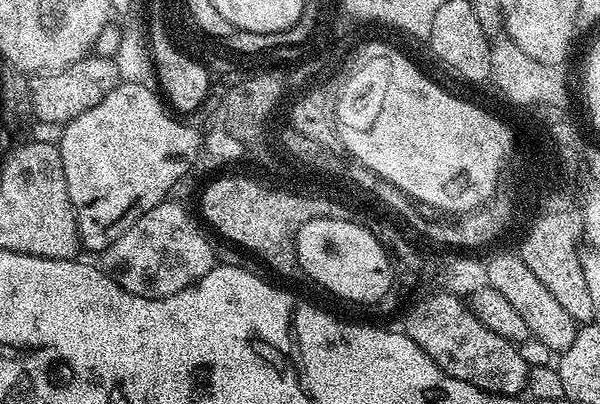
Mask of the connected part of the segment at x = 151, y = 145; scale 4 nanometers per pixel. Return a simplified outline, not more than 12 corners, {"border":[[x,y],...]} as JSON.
{"border":[[121,83],[58,140],[103,254],[191,174],[196,134]]}

